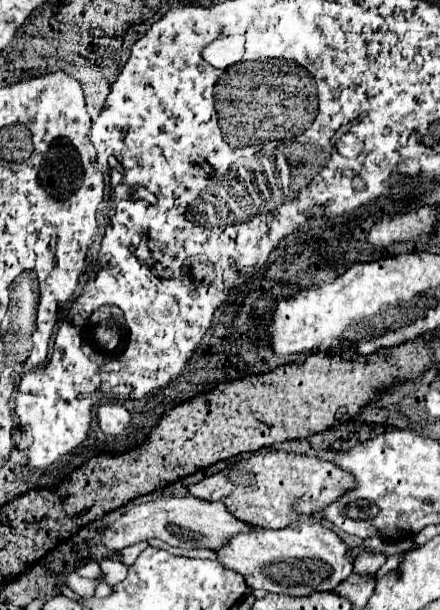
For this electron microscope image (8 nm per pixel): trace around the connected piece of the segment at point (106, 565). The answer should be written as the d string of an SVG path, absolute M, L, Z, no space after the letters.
M102 560L100 570L102 570L102 582L108 586L116 586L118 582L122 582L128 572L128 568L118 560Z

